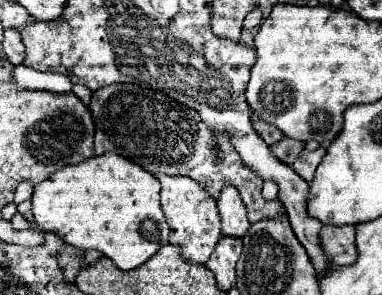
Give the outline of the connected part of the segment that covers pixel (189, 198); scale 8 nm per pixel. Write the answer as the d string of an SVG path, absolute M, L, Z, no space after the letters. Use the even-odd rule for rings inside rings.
M158 174L156 178L162 184L160 204L162 204L166 222L170 226L170 244L180 246L184 258L188 258L196 264L204 264L208 260L208 256L212 254L218 238L222 236L216 200L210 194L206 194L206 190L188 176Z

